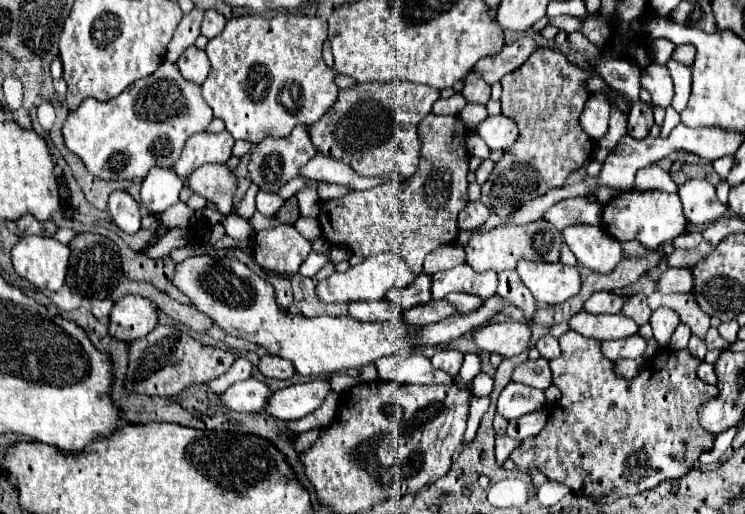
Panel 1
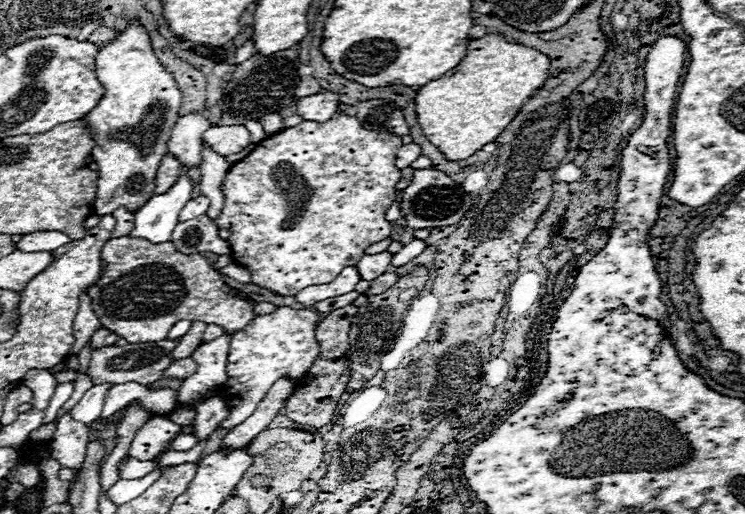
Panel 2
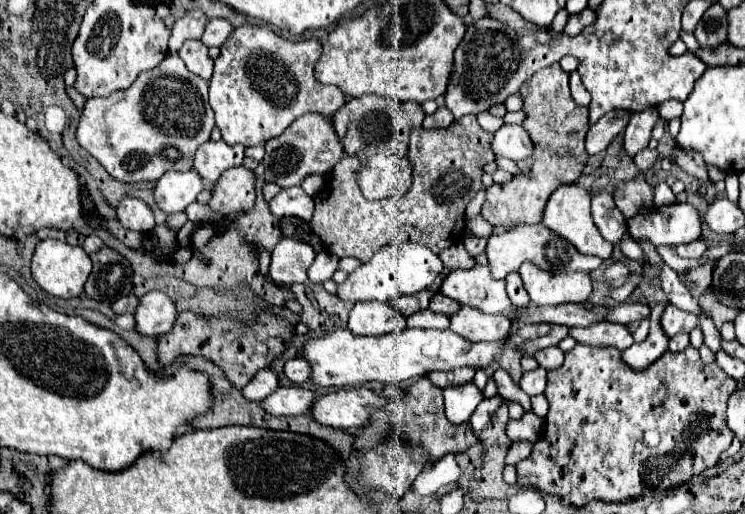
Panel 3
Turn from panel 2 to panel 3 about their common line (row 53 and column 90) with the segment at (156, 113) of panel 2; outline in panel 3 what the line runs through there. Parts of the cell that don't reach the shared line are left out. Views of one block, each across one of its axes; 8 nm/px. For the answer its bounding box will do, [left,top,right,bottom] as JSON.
[76,52,214,182]

